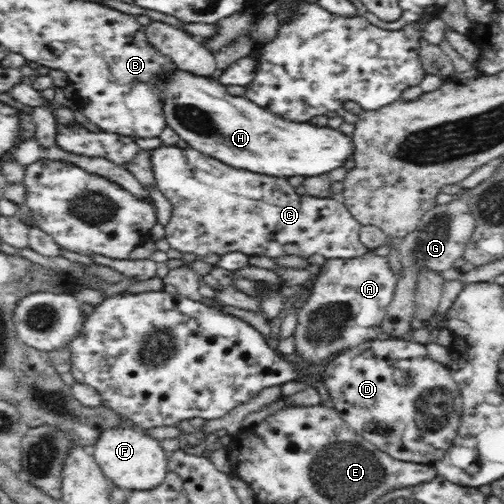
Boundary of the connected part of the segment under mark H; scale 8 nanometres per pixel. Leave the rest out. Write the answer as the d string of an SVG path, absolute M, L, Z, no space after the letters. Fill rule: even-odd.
M174 70L168 74L168 78L160 84L160 95L164 102L164 115L167 126L186 141L190 148L206 156L210 156L228 167L243 169L258 174L268 174L277 178L292 177L316 177L320 174L328 174L344 162L352 158L354 142L350 136L342 134L337 129L329 127L317 128L315 125L306 123L294 123L280 116L274 116L267 109L261 108L248 100L245 96L234 96L226 92L226 87L211 77L196 76L184 70Z

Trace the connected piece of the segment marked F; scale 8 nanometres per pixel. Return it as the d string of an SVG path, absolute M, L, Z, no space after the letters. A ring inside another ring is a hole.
M116 427L105 430L94 445L93 457L104 476L120 488L131 491L147 491L164 482L167 475L166 451L160 446L160 441L146 434L137 427Z

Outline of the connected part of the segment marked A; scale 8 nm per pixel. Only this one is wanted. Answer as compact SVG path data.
M372 249L360 258L328 259L321 265L320 272L313 278L313 286L308 300L303 302L301 307L296 308L298 324L293 334L295 351L304 358L304 362L318 366L328 362L332 354L334 358L336 354L340 354L344 350L376 338L377 329L383 322L387 308L392 302L396 282L398 282L398 277L392 271L388 258L378 256Z

